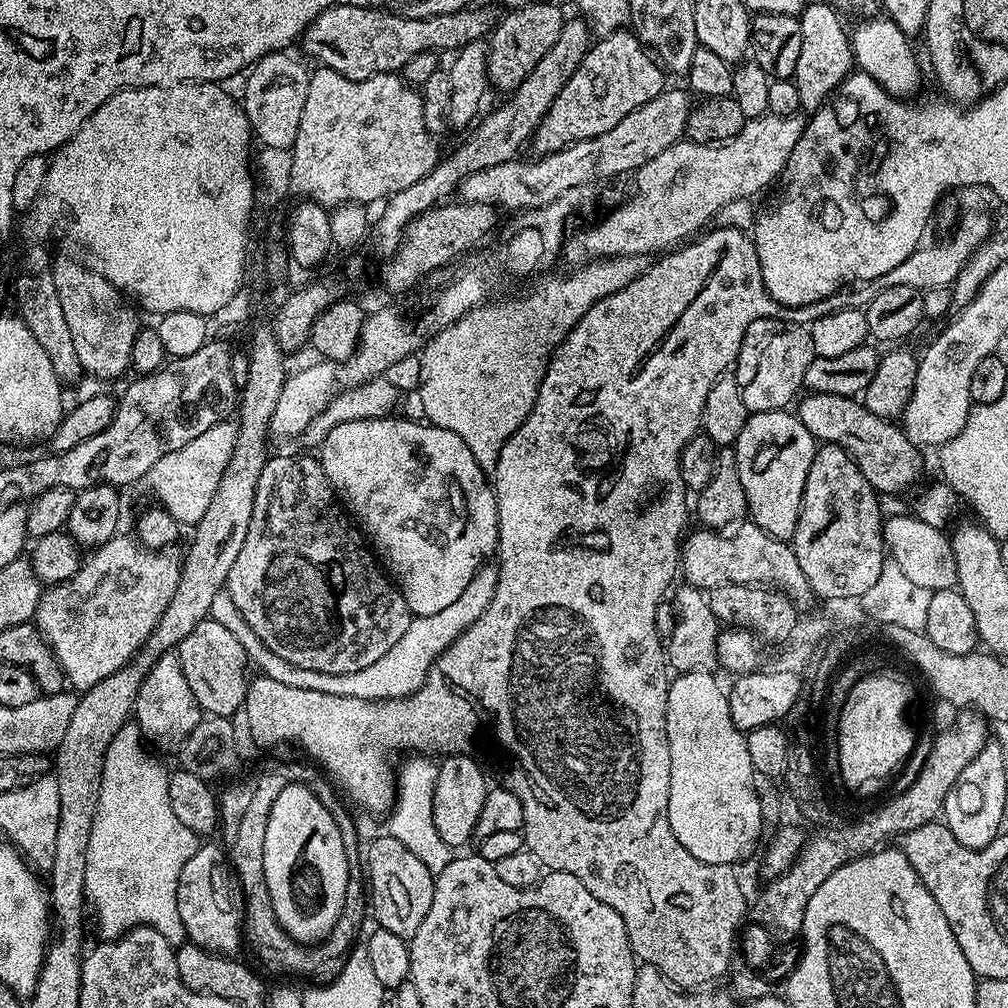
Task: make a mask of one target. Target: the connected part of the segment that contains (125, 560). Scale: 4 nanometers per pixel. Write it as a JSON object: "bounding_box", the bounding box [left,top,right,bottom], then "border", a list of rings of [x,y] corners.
{"bounding_box":[34,534,181,693],"border":[[[117,534],[110,542],[106,542],[91,553],[92,556],[81,563],[80,569],[66,582],[51,585],[41,595],[40,604],[36,608],[34,623],[36,629],[58,658],[64,671],[64,680],[77,693],[88,692],[102,678],[110,678],[118,669],[124,667],[136,653],[144,647],[145,641],[154,630],[158,618],[166,610],[170,598],[174,598],[174,590],[178,588],[181,553],[171,547],[153,550],[141,546],[131,535]]]}

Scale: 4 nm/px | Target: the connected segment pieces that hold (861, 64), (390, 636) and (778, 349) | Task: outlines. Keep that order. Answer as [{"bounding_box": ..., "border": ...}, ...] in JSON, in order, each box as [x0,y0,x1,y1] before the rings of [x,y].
[{"bounding_box":[852,16,922,99],"border":[[[885,16],[867,17],[852,30],[853,59],[857,67],[871,74],[883,89],[900,99],[915,97],[922,84],[922,72],[918,58],[911,46],[911,39],[894,21]]]},{"bounding_box":[226,455,412,674],"border":[[[273,455],[265,461],[254,494],[254,514],[250,514],[250,522],[246,530],[246,542],[242,542],[242,551],[239,552],[234,566],[230,566],[226,591],[230,594],[230,598],[234,600],[234,606],[238,608],[242,618],[250,626],[250,630],[254,630],[254,634],[270,650],[274,650],[274,654],[278,654],[278,658],[286,658],[286,662],[290,662],[299,668],[318,670],[322,674],[350,674],[354,670],[366,670],[366,666],[378,662],[378,658],[382,658],[382,654],[386,654],[386,650],[390,650],[390,646],[394,646],[394,642],[398,642],[398,638],[402,638],[402,634],[406,634],[406,626],[410,626],[412,621],[412,612],[406,606],[404,599],[400,597],[399,591],[394,587],[391,579],[381,571],[377,561],[369,555],[366,548],[366,553],[364,553],[363,546],[356,541],[357,533],[354,528],[354,533],[352,533],[351,527],[353,528],[353,525],[350,523],[349,517],[342,511],[337,497],[324,476],[319,459],[315,455]]]},{"bounding_box":[742,326,816,412],"border":[[[791,326],[785,332],[776,332],[764,344],[764,349],[760,352],[760,361],[756,364],[756,369],[752,372],[752,377],[743,385],[742,399],[746,404],[748,412],[778,412],[789,407],[788,403],[792,399],[795,401],[801,395],[806,378],[806,369],[810,367],[810,362],[816,357],[814,342],[811,331],[800,326]]]}]

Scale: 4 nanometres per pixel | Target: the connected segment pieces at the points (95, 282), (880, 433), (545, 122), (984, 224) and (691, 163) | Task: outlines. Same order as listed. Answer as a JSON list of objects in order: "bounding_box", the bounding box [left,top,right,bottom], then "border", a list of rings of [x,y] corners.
[{"bounding_box":[52,255,142,382],"border":[[[57,255],[52,261],[52,277],[62,302],[62,314],[66,314],[70,335],[74,337],[78,362],[89,377],[108,382],[131,369],[134,338],[142,324],[136,321],[137,309],[129,303],[125,293],[115,288],[103,271],[93,268],[87,268],[72,256]]]},{"bounding_box":[798,392,925,493],"border":[[[808,392],[799,404],[798,415],[802,426],[806,426],[817,441],[847,449],[877,493],[904,492],[907,488],[915,489],[921,483],[925,453],[910,442],[899,423],[870,414],[859,399],[842,394]]]},{"bounding_box":[535,30,666,156],"border":[[[619,30],[597,39],[537,126],[535,155],[549,156],[574,142],[598,138],[598,134],[614,130],[614,126],[618,126],[626,114],[646,106],[646,102],[663,94],[666,90],[664,76],[665,69],[653,59],[649,49],[640,43],[635,31]]]},{"bounding_box":[795,212,994,326],"border":[[[968,212],[955,221],[955,226],[956,229],[953,230],[948,245],[932,244],[929,248],[921,246],[914,254],[910,254],[910,258],[906,258],[906,262],[902,262],[902,266],[894,266],[890,274],[882,274],[882,278],[861,280],[847,285],[810,306],[795,309],[795,323],[800,326],[811,326],[818,318],[826,318],[826,314],[834,314],[838,310],[865,309],[870,302],[874,302],[874,298],[878,298],[878,294],[882,294],[882,290],[888,289],[889,286],[914,286],[921,290],[929,290],[955,285],[962,266],[966,266],[974,250],[978,250],[978,246],[982,246],[982,242],[986,242],[986,238],[992,235],[994,223],[992,224],[991,218],[984,212]]]},{"bounding_box":[566,114,805,262],"border":[[[769,114],[747,121],[744,129],[725,144],[696,144],[685,138],[662,150],[662,154],[636,169],[636,193],[625,204],[618,205],[601,224],[578,233],[573,240],[571,237],[566,254],[572,260],[580,260],[576,262],[613,256],[648,258],[651,252],[663,253],[695,237],[705,227],[703,224],[727,204],[762,191],[775,176],[777,179],[783,173],[794,146],[798,146],[798,138],[804,133],[805,123],[805,117],[800,114]]]}]

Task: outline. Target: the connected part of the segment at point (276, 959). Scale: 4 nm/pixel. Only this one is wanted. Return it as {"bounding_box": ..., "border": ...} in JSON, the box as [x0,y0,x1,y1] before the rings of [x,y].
{"bounding_box":[228,772,366,984],"border":[[[280,772],[276,776],[264,776],[260,780],[259,791],[256,791],[255,799],[248,806],[247,816],[244,816],[240,832],[237,833],[236,842],[233,844],[233,855],[228,857],[232,866],[232,872],[240,883],[240,892],[244,895],[244,927],[242,929],[242,940],[245,945],[252,947],[254,955],[260,959],[260,964],[268,972],[280,976],[285,972],[288,976],[297,976],[304,982],[315,982],[316,984],[327,984],[333,980],[342,970],[348,953],[352,951],[356,940],[356,927],[366,920],[366,884],[357,876],[348,876],[352,879],[352,896],[346,896],[344,909],[327,938],[319,944],[301,944],[298,948],[292,948],[288,952],[290,941],[292,941],[283,930],[280,929],[278,918],[274,918],[274,910],[270,902],[270,896],[266,890],[266,878],[260,880],[260,876],[252,876],[252,872],[263,872],[262,870],[262,848],[260,846],[260,824],[264,820],[256,820],[256,812],[264,812],[268,808],[268,800],[278,798],[280,793]]]}

